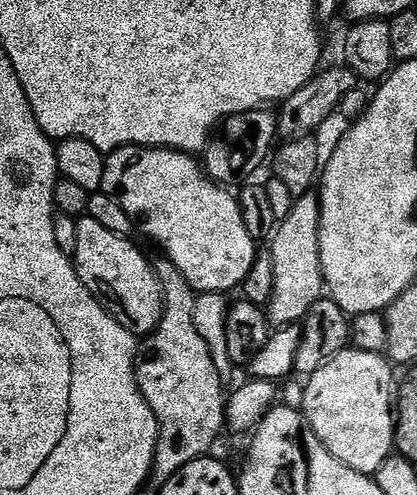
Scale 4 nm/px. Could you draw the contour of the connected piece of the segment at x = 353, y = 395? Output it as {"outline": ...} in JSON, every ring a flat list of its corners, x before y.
{"outline":[[347,348,340,351,336,357,329,358,315,374,305,379,306,391,302,394,300,409,310,433,318,437,320,444,324,444,324,448,328,448,328,452,332,452,336,460,361,474,373,476,380,464,384,464,384,460,390,457,395,449,396,414,392,409,391,367,391,363,382,354]]}

